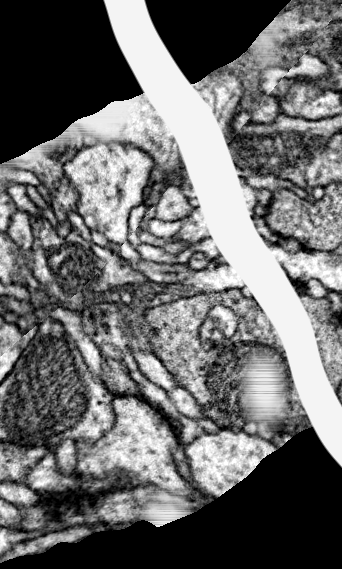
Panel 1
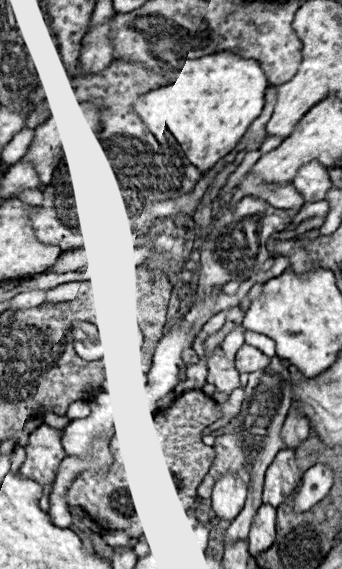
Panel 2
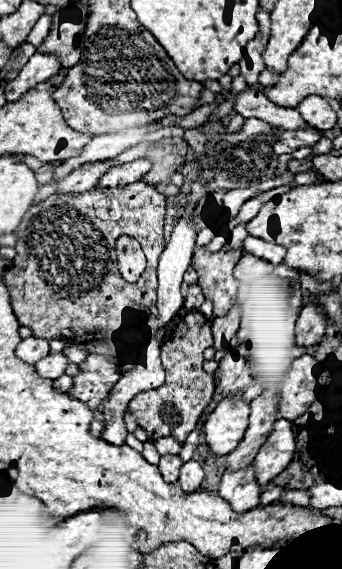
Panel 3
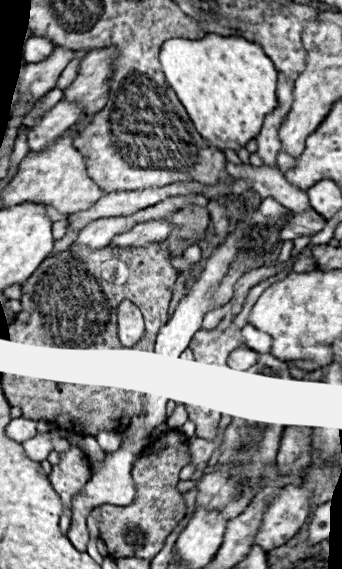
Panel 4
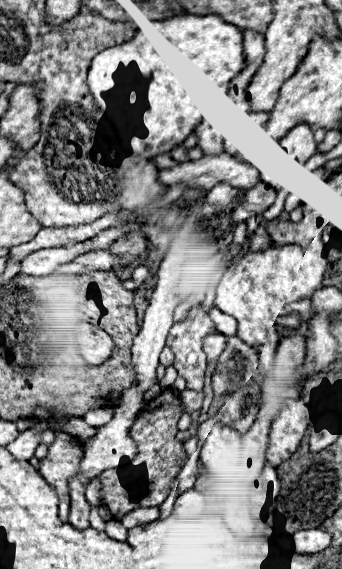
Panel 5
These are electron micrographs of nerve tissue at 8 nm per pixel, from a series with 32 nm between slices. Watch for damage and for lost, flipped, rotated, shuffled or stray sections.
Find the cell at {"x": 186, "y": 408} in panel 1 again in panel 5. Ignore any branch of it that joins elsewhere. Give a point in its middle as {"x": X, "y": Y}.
{"x": 44, "y": 262}

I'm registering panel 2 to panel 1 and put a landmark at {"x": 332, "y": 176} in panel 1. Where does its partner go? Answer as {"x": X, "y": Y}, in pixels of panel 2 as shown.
{"x": 218, "y": 458}

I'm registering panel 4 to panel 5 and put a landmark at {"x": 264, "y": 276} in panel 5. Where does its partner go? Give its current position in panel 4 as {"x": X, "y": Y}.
{"x": 306, "y": 294}

